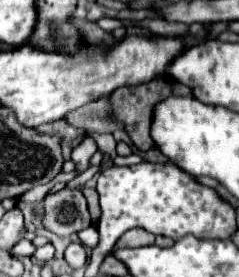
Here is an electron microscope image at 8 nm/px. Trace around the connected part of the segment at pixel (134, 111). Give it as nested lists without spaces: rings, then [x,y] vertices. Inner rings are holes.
[[[154,77],[152,81],[148,83],[140,83],[140,85],[126,85],[126,87],[120,87],[112,93],[112,103],[114,103],[114,115],[124,121],[126,125],[126,131],[128,135],[132,137],[134,145],[140,149],[140,151],[148,151],[154,147],[154,141],[150,137],[150,127],[152,127],[152,119],[154,119],[154,107],[168,99],[168,97],[192,97],[192,91],[178,83],[176,79],[172,77]],[[164,79],[164,81],[162,81]]]

